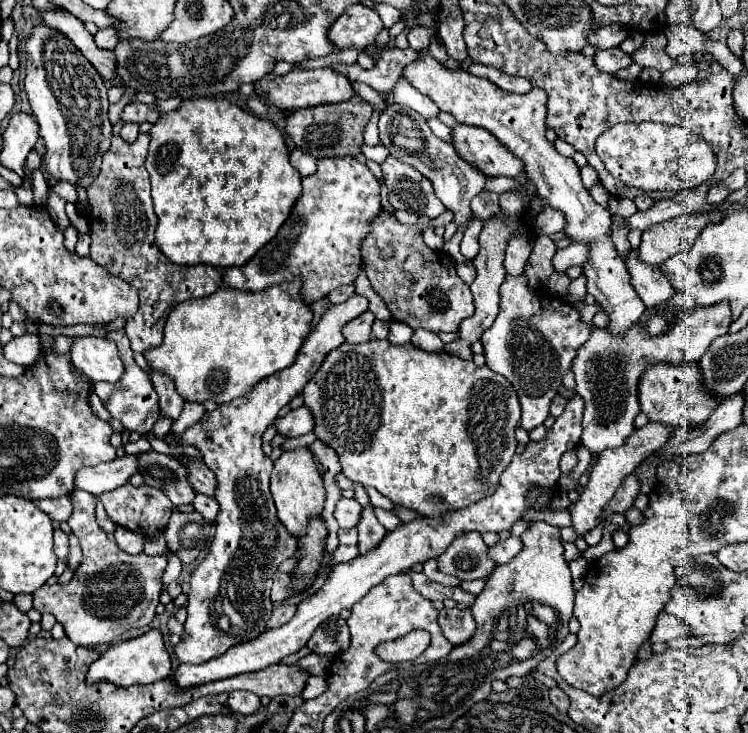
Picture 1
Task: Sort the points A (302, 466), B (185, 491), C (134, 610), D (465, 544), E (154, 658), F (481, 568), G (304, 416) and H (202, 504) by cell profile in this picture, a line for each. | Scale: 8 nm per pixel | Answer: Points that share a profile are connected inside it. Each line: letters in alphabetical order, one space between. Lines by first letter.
A
B
C
D F
E
G
H

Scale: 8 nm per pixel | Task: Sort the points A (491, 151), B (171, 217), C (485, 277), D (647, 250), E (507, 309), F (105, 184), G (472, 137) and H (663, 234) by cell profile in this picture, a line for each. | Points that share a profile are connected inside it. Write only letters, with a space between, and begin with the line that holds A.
A G
B
C
D H
E
F

